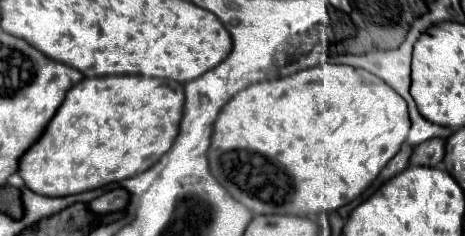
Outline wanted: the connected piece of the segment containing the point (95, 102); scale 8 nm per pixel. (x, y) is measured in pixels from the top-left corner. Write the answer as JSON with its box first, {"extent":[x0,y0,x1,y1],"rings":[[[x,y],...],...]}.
{"extent":[18,76,184,196],"rings":[[[146,76],[84,78],[66,92],[64,102],[44,128],[44,134],[20,158],[18,174],[26,188],[44,196],[70,196],[132,178],[158,162],[172,146],[182,118],[184,92],[164,80]]]}

